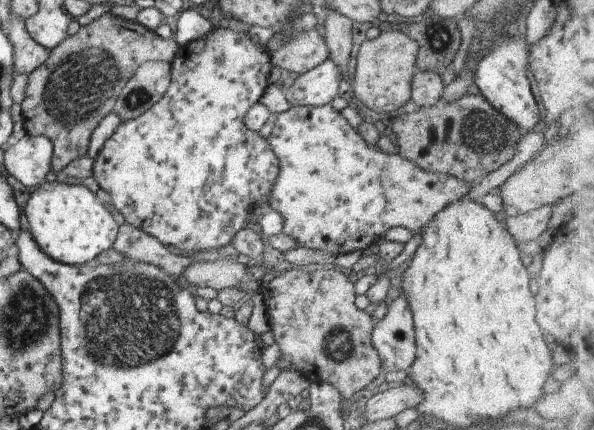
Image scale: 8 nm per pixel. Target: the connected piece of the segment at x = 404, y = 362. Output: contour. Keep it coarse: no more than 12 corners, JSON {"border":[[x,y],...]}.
{"border":[[400,292],[371,335],[384,370],[414,359],[414,326]]}

